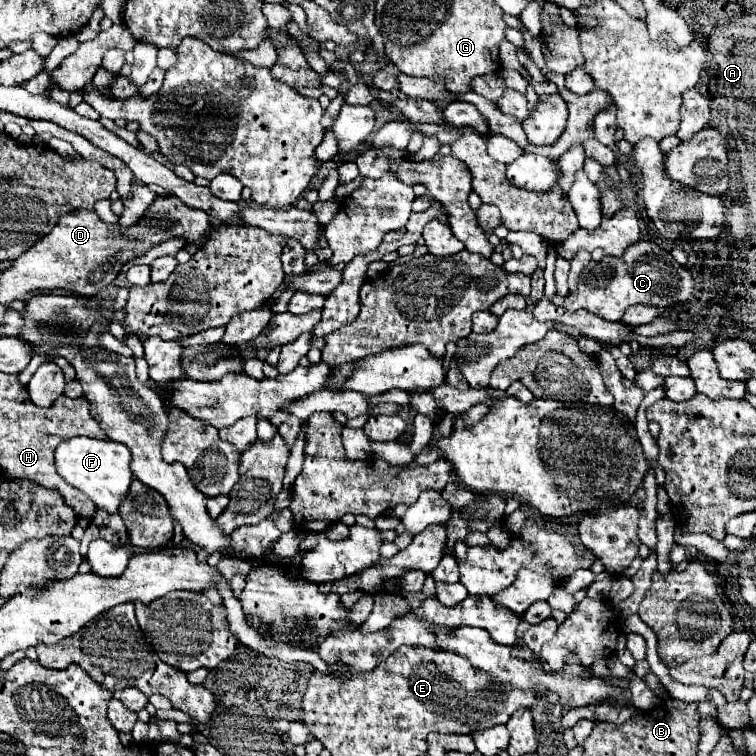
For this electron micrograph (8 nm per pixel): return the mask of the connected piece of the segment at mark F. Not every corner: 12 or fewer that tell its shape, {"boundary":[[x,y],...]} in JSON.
{"boundary":[[68,438],[56,470],[96,508],[118,512],[132,472],[112,440]]}

